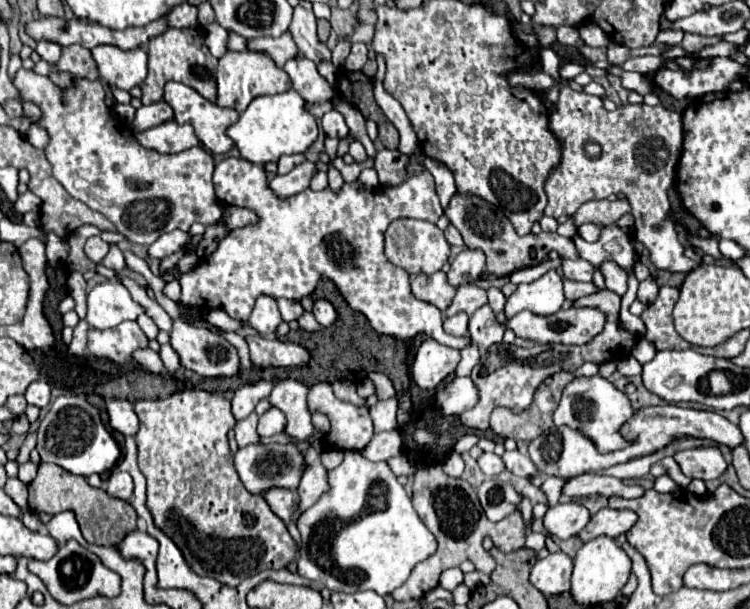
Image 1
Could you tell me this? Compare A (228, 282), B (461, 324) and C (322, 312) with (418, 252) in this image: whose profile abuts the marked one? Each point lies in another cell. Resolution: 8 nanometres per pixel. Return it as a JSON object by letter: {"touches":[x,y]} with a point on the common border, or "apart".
{"A":{"touches":[384,241]},"B":"apart","C":"apart"}

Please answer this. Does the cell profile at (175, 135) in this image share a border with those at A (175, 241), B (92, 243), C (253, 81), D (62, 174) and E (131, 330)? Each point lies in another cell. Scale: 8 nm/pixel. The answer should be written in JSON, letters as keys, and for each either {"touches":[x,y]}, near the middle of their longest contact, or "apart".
{"A":"apart","B":"apart","C":"apart","D":{"touches":[160,151]},"E":"apart"}

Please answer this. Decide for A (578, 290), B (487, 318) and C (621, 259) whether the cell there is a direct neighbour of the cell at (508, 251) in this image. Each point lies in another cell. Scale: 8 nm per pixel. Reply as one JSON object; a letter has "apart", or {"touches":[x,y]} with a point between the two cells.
{"A":"apart","B":"apart","C":{"touches":[575,247]}}

